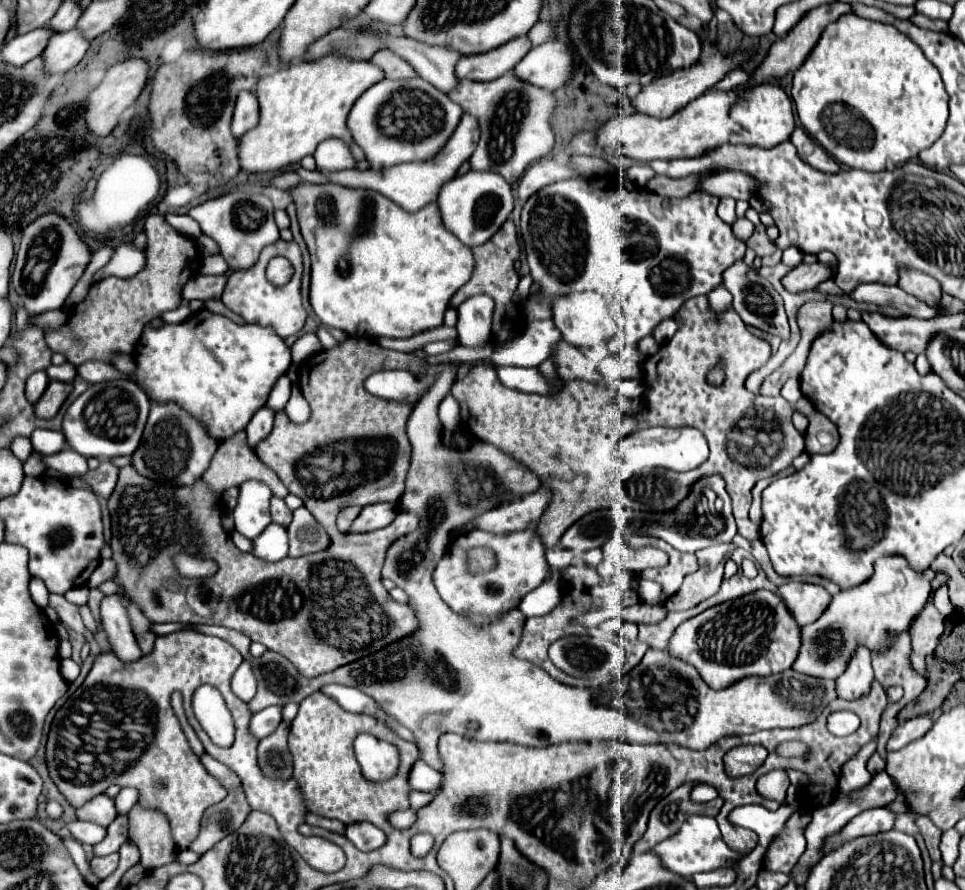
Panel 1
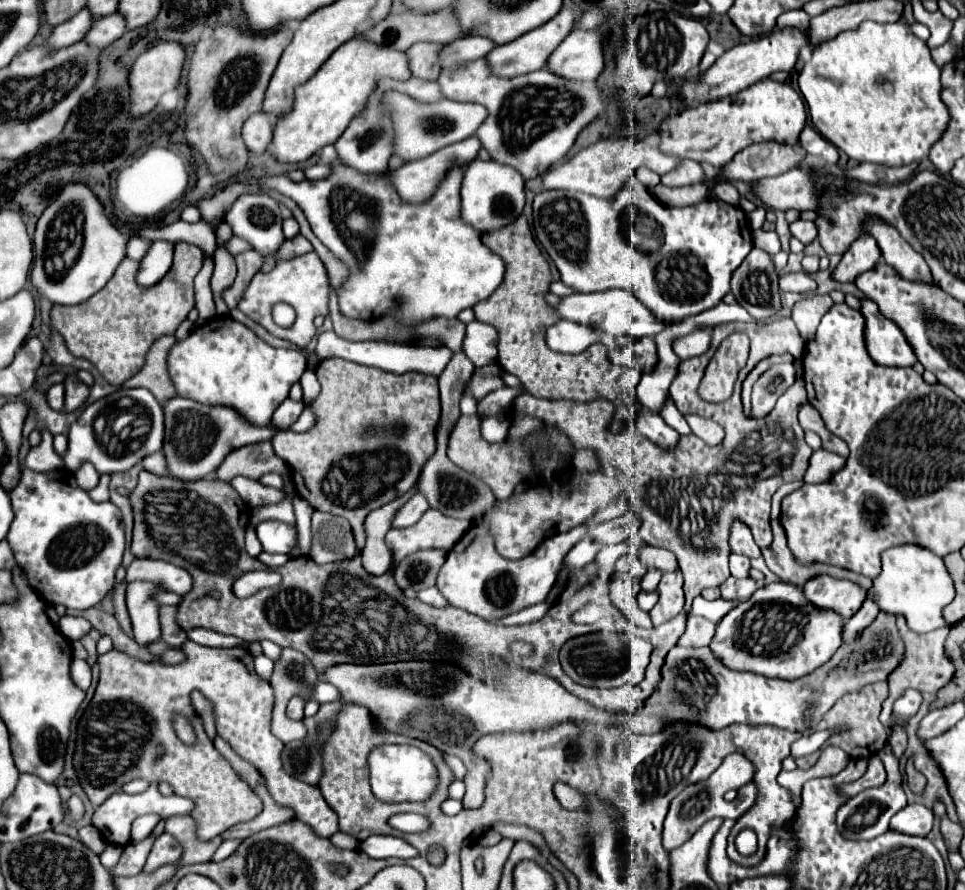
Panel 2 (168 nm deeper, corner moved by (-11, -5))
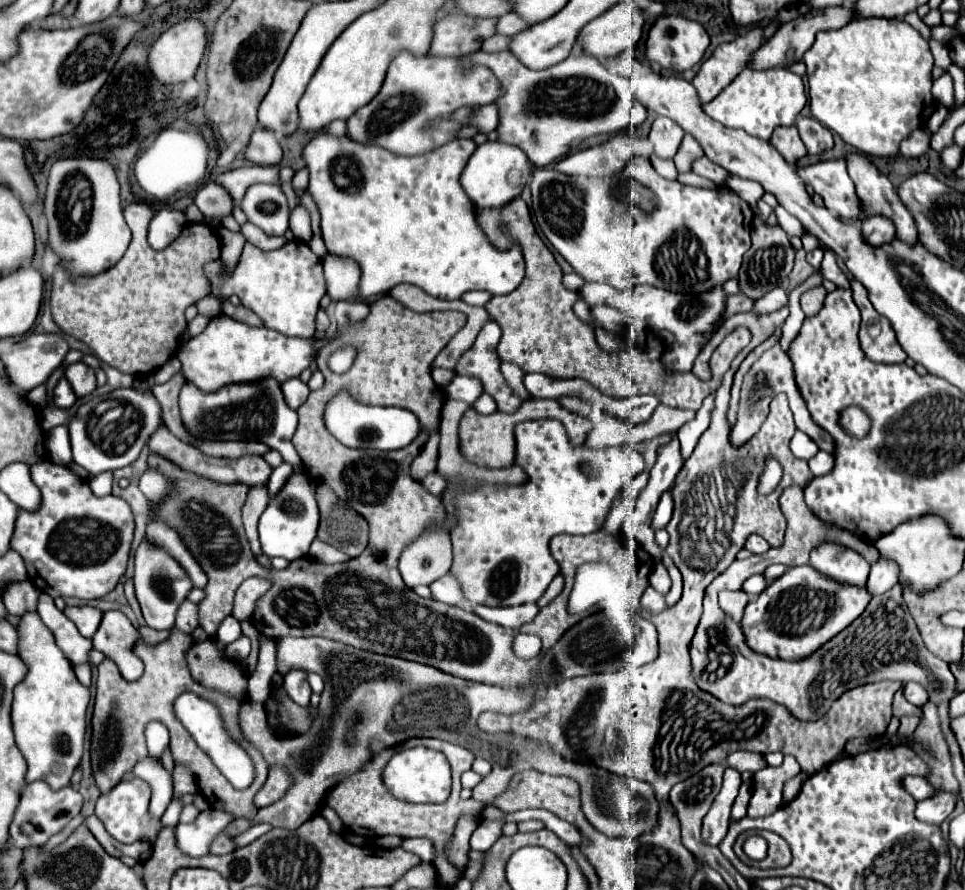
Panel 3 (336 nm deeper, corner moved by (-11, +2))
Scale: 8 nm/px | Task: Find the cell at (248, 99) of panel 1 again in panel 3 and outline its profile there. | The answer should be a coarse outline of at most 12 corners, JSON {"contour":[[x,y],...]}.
{"contour":[[257,127],[245,157],[257,165],[277,165],[281,147],[273,131]]}

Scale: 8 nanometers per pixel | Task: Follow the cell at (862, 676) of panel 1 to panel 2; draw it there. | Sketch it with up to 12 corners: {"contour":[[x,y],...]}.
{"contour":[[867,598],[847,620],[843,640],[855,638],[859,630],[875,620],[877,602]]}

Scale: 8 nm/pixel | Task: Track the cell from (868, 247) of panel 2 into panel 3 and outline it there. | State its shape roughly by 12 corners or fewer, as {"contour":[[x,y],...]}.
{"contour":[[885,217],[861,223],[865,241],[873,247],[895,239],[895,227]]}

